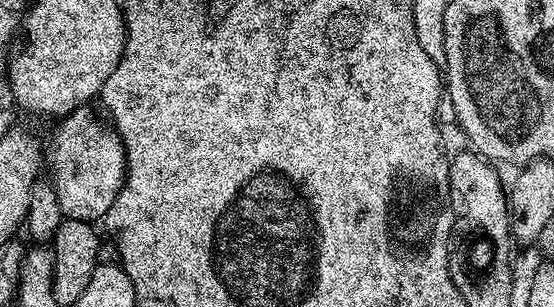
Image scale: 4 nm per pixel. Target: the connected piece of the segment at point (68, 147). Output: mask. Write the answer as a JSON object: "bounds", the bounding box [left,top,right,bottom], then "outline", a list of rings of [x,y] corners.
{"bounds":[45,106,127,222],"outline":[[[87,106],[74,109],[56,123],[59,125],[51,136],[51,149],[48,147],[45,152],[45,168],[46,171],[47,168],[51,171],[49,183],[55,189],[64,217],[99,222],[106,212],[108,215],[114,209],[117,190],[123,188],[127,157],[123,155],[123,144],[119,141],[119,133],[108,127],[106,123],[103,125],[89,109],[90,107]]]}

